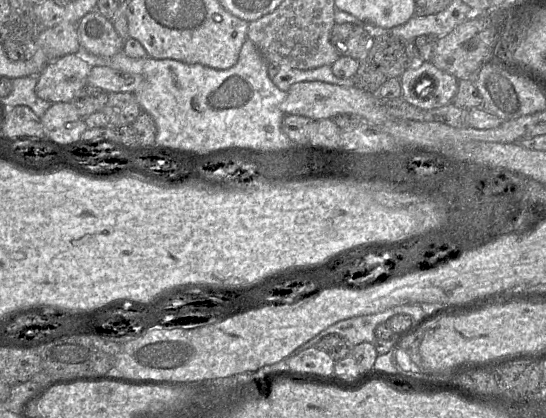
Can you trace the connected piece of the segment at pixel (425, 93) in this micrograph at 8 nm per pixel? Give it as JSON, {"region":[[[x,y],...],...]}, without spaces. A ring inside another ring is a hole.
{"region":[[[418,62],[401,76],[401,97],[409,104],[430,110],[450,104],[459,80],[431,62]]]}

